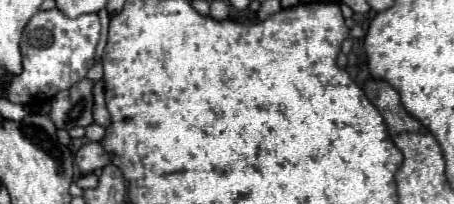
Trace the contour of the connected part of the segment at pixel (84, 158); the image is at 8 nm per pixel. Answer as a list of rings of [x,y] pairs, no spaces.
[[[88,143],[88,145],[80,147],[80,151],[76,153],[76,163],[78,163],[82,177],[92,173],[100,165],[106,165],[108,161],[110,161],[110,155],[106,155],[98,143]]]

